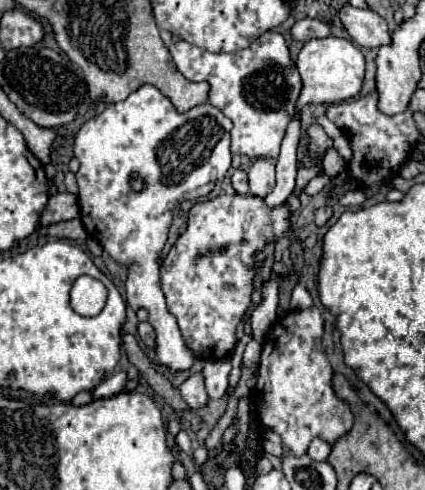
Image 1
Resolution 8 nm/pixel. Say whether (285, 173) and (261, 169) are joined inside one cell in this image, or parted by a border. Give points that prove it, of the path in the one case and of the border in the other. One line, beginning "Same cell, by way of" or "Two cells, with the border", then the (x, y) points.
Two cells, with the border (264, 199), (268, 194), (270, 194), (270, 192), (272, 192), (273, 187), (276, 185), (275, 162)

